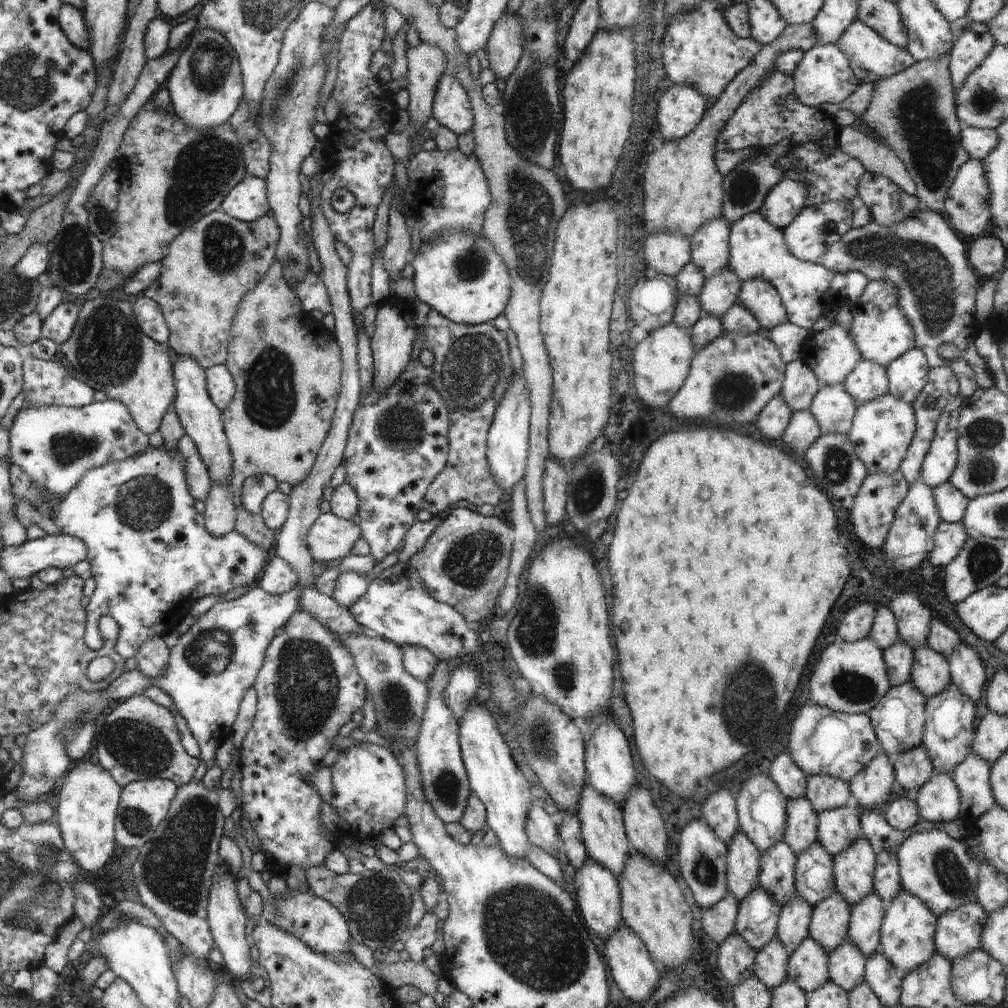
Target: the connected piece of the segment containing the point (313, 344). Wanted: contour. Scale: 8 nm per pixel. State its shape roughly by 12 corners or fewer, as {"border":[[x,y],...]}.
{"border":[[274,260],[225,367],[229,487],[312,470],[340,347]]}

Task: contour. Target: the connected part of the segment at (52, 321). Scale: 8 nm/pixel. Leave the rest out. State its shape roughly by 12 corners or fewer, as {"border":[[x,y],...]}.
{"border":[[60,303],[41,336],[61,345],[73,333],[80,307]]}

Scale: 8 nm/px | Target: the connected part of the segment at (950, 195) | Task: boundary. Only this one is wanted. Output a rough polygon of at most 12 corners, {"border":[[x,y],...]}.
{"border":[[969,159],[945,196],[954,230],[978,237],[990,224],[985,165]]}

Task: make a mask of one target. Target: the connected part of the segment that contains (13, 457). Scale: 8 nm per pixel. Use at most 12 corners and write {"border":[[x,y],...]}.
{"border":[[123,402],[23,403],[9,460],[45,499],[140,454]]}

